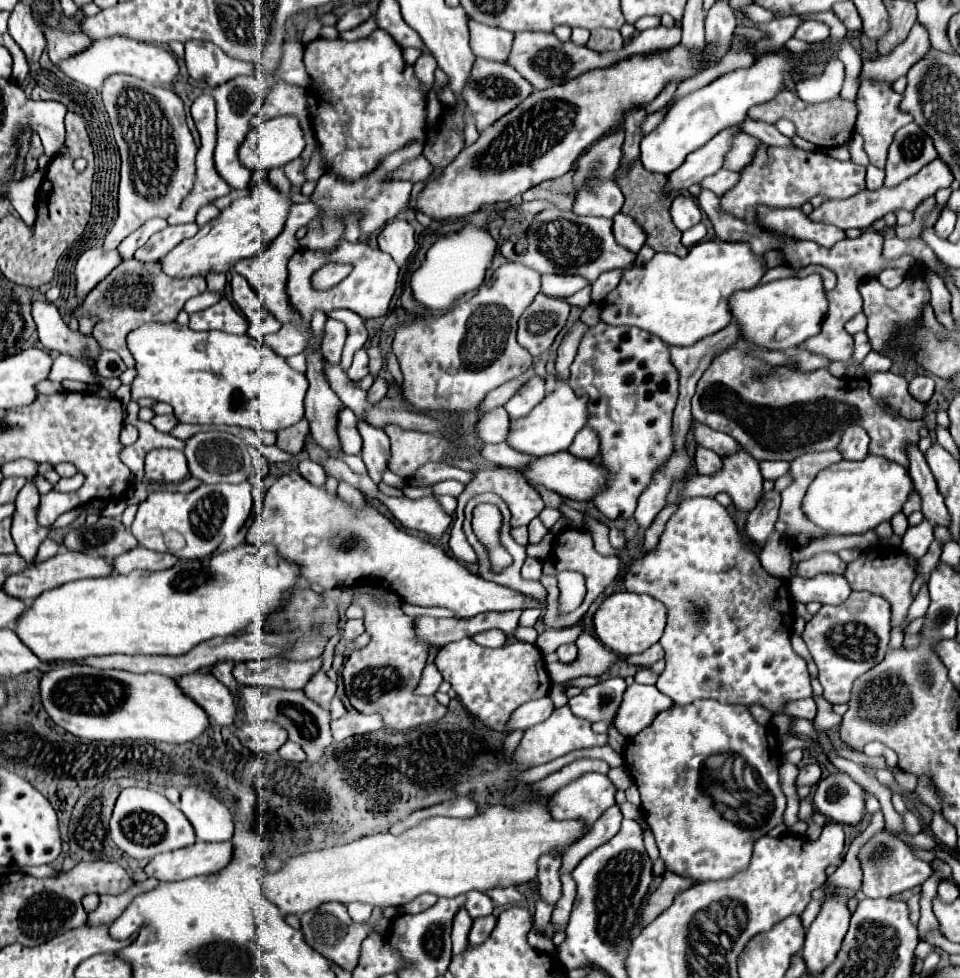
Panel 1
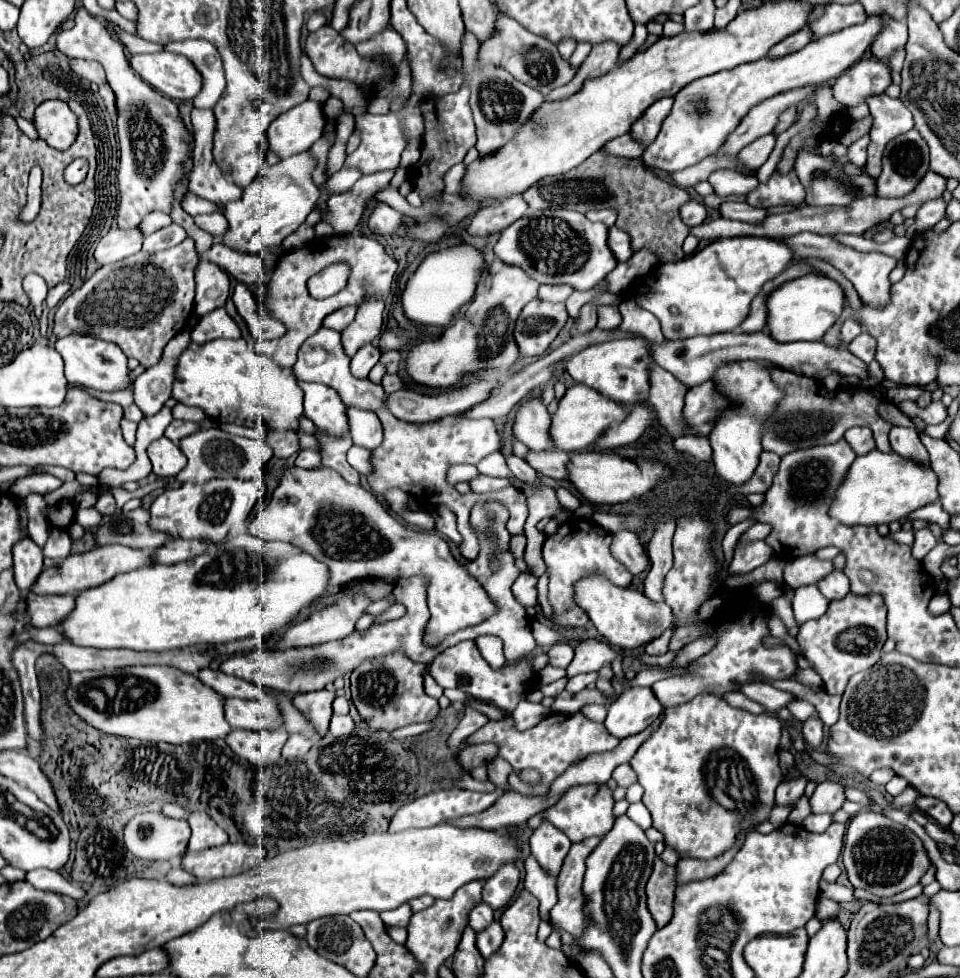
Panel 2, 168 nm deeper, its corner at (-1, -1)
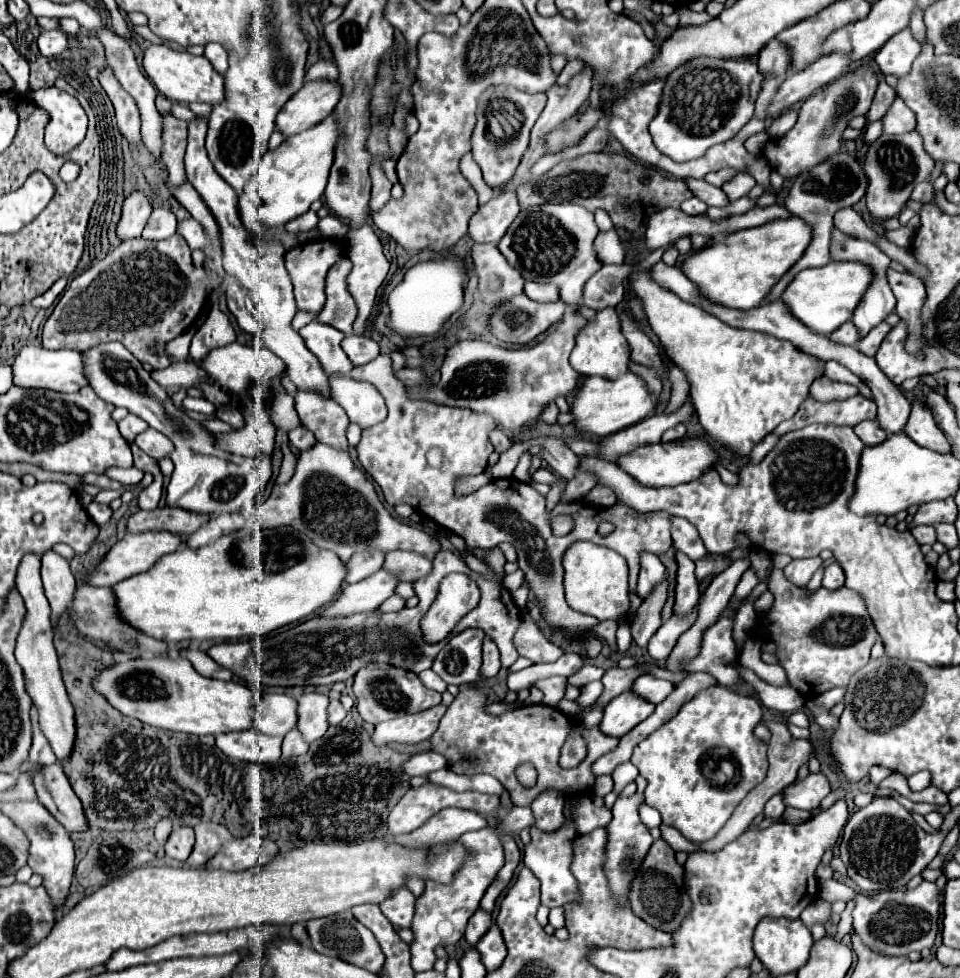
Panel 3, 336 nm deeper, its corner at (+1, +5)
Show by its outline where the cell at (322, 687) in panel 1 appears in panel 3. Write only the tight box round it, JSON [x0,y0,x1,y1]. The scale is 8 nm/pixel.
[297,693,329,741]

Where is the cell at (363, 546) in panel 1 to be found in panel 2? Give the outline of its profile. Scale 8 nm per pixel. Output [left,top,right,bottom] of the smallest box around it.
[249,467,497,647]

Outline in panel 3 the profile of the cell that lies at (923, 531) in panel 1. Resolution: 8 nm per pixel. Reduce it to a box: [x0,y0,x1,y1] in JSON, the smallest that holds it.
[911,525,937,545]

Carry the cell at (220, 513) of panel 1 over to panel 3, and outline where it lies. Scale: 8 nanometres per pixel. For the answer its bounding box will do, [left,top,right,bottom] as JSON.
[81,341,271,515]

